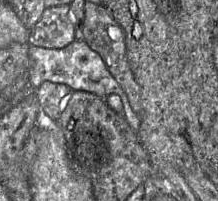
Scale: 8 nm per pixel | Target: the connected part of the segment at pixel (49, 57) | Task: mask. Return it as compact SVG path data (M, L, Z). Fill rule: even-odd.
M76 38L75 41L61 49L49 49L31 45L29 46L29 58L28 89L38 89L43 82L50 81L66 84L73 91L91 92L101 98L105 98L109 94L117 94L123 103L122 114L129 125L138 132L140 116L131 107L126 93L111 75L101 56L93 51L84 40Z

